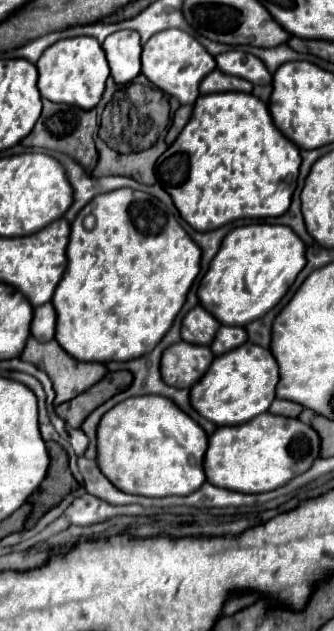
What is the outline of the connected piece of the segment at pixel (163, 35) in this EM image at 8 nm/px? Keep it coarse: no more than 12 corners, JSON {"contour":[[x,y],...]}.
{"contour":[[188,32],[154,34],[142,74],[194,104],[216,60]]}

